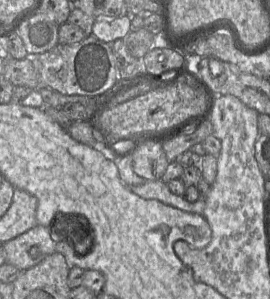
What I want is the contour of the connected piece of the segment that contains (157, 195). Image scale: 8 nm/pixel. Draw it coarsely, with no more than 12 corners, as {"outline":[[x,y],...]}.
{"outline":[[162,180],[127,187],[185,212],[203,214],[205,198],[188,202]]}

